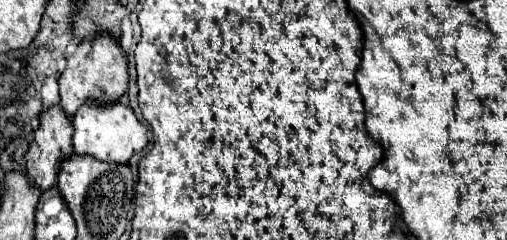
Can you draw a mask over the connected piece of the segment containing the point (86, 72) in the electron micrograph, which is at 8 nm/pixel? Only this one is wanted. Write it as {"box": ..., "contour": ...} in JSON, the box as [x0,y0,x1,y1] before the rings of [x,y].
{"box":[58,34,128,118],"contour":[[[100,34],[94,40],[84,40],[76,48],[76,52],[66,62],[66,68],[62,70],[58,84],[62,98],[60,106],[70,118],[86,102],[96,102],[96,104],[120,102],[128,90],[128,60],[110,34]]]}

